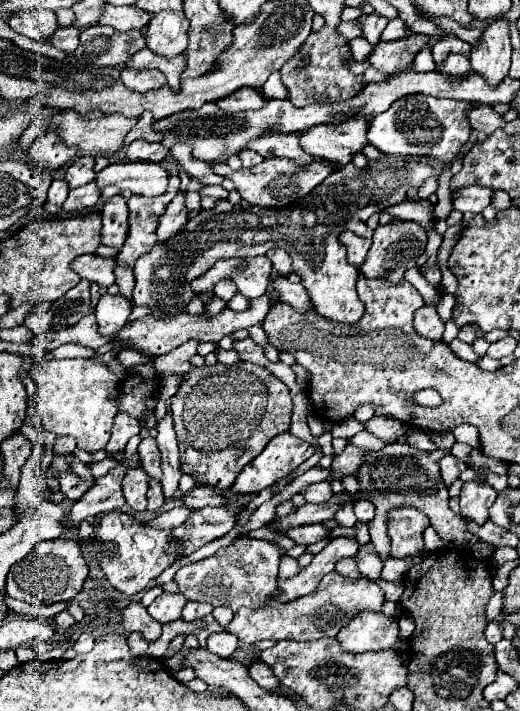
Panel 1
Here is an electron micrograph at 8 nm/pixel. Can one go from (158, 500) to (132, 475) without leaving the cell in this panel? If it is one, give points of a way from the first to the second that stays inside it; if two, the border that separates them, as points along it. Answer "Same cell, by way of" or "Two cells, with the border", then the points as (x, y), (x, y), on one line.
Two cells, with the border (147, 510), (148, 499), (146, 498), (146, 494), (148, 491), (148, 480), (150, 478)

